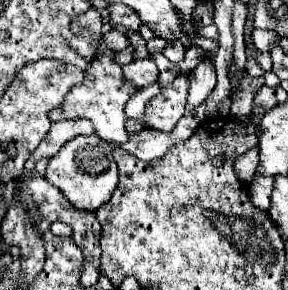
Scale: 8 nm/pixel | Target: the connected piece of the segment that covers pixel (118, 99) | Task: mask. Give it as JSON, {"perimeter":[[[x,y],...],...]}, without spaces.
{"perimeter":[[[105,50],[101,56],[93,56],[93,62],[89,62],[89,70],[85,70],[83,82],[77,84],[69,94],[65,96],[65,102],[61,108],[55,108],[49,112],[51,122],[57,120],[71,120],[71,118],[87,118],[95,126],[95,134],[103,138],[109,144],[121,144],[129,140],[129,134],[125,130],[125,104],[137,90],[133,84],[125,82],[121,76],[121,66],[115,64],[115,54],[111,50]]]}

